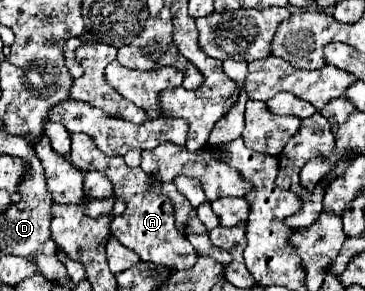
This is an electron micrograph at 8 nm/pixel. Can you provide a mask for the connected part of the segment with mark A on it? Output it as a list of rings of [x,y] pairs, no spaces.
[[[72,135],[70,161],[84,173],[86,171],[104,173],[114,183],[114,197],[124,199],[128,203],[126,211],[112,221],[112,235],[122,245],[136,251],[142,261],[168,265],[168,267],[174,267],[176,271],[194,267],[198,255],[194,247],[190,245],[190,241],[176,229],[174,205],[170,203],[170,199],[166,199],[166,195],[162,195],[162,183],[158,183],[156,179],[150,179],[150,175],[146,175],[140,167],[138,169],[128,167],[122,157],[102,155],[102,151],[94,147],[94,141],[88,135]]]

